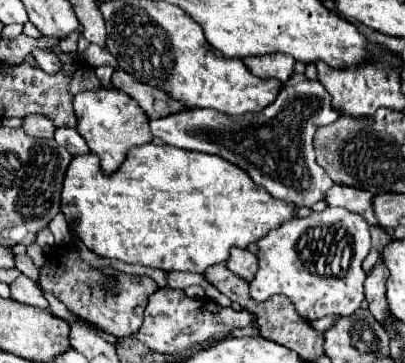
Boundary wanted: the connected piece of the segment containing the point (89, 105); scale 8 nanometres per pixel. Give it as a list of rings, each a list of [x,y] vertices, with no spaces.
[[[117,88],[81,92],[73,100],[73,108],[77,114],[77,132],[85,138],[91,152],[99,156],[101,168],[107,176],[115,174],[117,168],[121,168],[131,148],[153,140],[149,130],[149,118],[145,116],[145,112],[139,108],[139,104],[135,104],[135,100],[131,100],[131,96]]]

